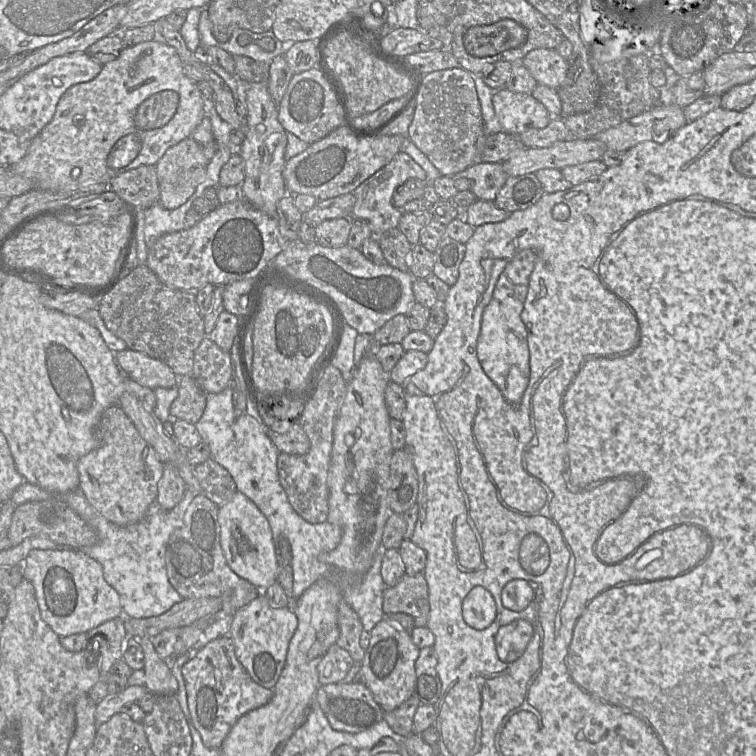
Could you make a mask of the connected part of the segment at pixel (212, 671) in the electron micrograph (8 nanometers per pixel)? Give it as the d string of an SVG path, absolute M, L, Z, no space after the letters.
M229 635L210 641L182 667L191 720L208 748L219 749L233 725L249 711L268 703L273 689L257 684L238 661Z

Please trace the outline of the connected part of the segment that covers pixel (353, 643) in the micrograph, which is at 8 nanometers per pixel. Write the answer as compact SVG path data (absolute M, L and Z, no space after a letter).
M344 600L338 605L339 637L337 644L349 652L356 663L362 663L365 650L360 645L363 626L357 613Z

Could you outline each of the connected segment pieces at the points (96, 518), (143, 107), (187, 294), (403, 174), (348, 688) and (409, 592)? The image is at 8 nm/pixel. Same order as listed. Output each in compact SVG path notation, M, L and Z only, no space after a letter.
M24 481L14 491L10 500L17 507L26 502L55 498L73 509L95 530L98 536L95 545L79 550L101 564L104 579L119 594L120 604L125 615L132 618L148 618L165 613L173 605L183 600L168 579L165 551L171 534L182 525L184 514L196 495L193 490L186 488L183 499L168 511L162 510L156 499L143 519L125 526L118 526L104 518L87 501L80 488L64 495L58 495Z
M155 40L142 42L132 47L124 47L120 55L115 60L104 64L101 72L91 81L71 86L60 98L52 120L32 140L25 156L10 167L15 173L31 180L33 189L51 192L73 192L91 184L106 183L119 174L142 165L155 166L170 147L192 135L204 116L203 95L198 85L185 75L183 63L177 51L167 43L160 43Z
M141 265L99 299L98 310L106 327L122 339L128 349L164 362L176 376L192 375L195 351L205 337L204 321L195 296L195 292L169 288L147 265Z
M399 151L393 159L368 179L363 181L352 193L356 197L350 219L362 219L369 223L372 236L379 236L383 232L398 227L403 211L392 204L395 189L409 179L426 181L426 172L404 151Z
M362 682L320 685L315 700L337 731L359 733L383 719L384 711Z
M423 573L404 574L393 586L383 593L383 612L409 614L416 627L425 627L429 615L429 591Z

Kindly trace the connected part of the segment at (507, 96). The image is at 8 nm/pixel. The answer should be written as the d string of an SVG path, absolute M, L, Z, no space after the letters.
M501 88L492 102L503 131L514 136L528 129L542 129L551 120L545 106L531 94Z

